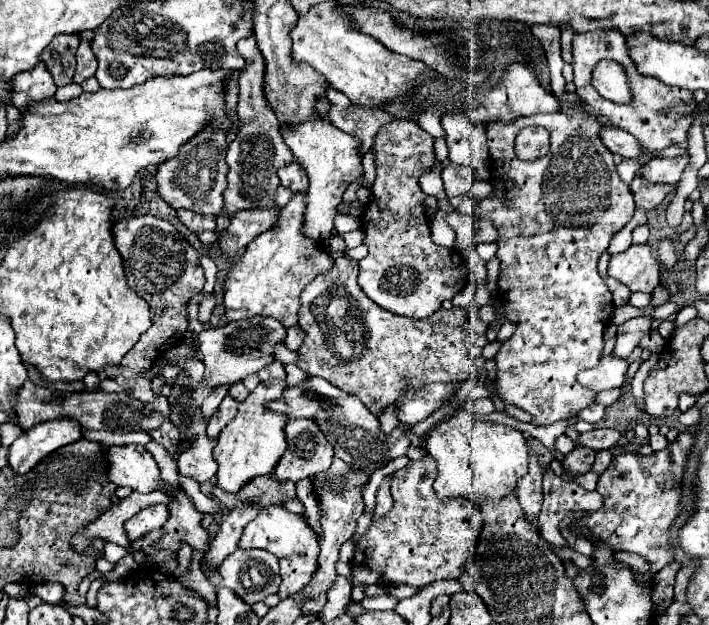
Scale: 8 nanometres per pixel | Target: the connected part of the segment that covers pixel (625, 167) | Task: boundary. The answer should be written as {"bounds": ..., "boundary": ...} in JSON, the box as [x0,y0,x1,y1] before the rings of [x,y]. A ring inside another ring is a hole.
{"bounds":[617,160,639,184],"boundary":[[[623,160],[619,166],[617,166],[617,172],[621,176],[621,180],[625,180],[625,184],[631,184],[631,180],[635,178],[635,172],[639,170],[639,162],[637,160]]]}

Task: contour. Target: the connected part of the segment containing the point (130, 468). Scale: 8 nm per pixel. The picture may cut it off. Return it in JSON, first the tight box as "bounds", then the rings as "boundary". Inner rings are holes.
{"bounds":[105,444,161,492],"boundary":[[[141,444],[109,446],[105,448],[105,462],[109,462],[109,482],[127,486],[135,492],[161,490],[159,466]]]}

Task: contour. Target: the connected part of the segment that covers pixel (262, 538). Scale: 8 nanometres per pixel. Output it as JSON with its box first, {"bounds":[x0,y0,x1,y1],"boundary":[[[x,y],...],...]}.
{"bounds":[239,506,319,600],"boundary":[[[281,506],[263,508],[259,512],[259,516],[243,528],[239,548],[245,548],[245,550],[263,548],[263,550],[269,550],[271,554],[275,554],[279,558],[281,584],[279,584],[277,596],[281,600],[301,592],[311,582],[311,578],[313,578],[313,574],[317,572],[317,566],[319,566],[317,564],[317,556],[319,556],[319,538],[317,538],[317,534],[307,526],[307,522],[299,514],[291,514]]]}

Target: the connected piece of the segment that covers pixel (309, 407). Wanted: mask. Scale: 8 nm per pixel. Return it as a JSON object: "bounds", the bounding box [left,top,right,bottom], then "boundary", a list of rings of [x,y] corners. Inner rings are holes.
{"bounds":[265,398,319,418],"boundary":[[[283,398],[269,402],[265,408],[273,410],[273,412],[281,412],[287,414],[289,418],[311,418],[313,412],[319,410],[319,402],[313,402],[313,398],[305,400],[305,398],[297,398],[291,402],[285,402]]]}

